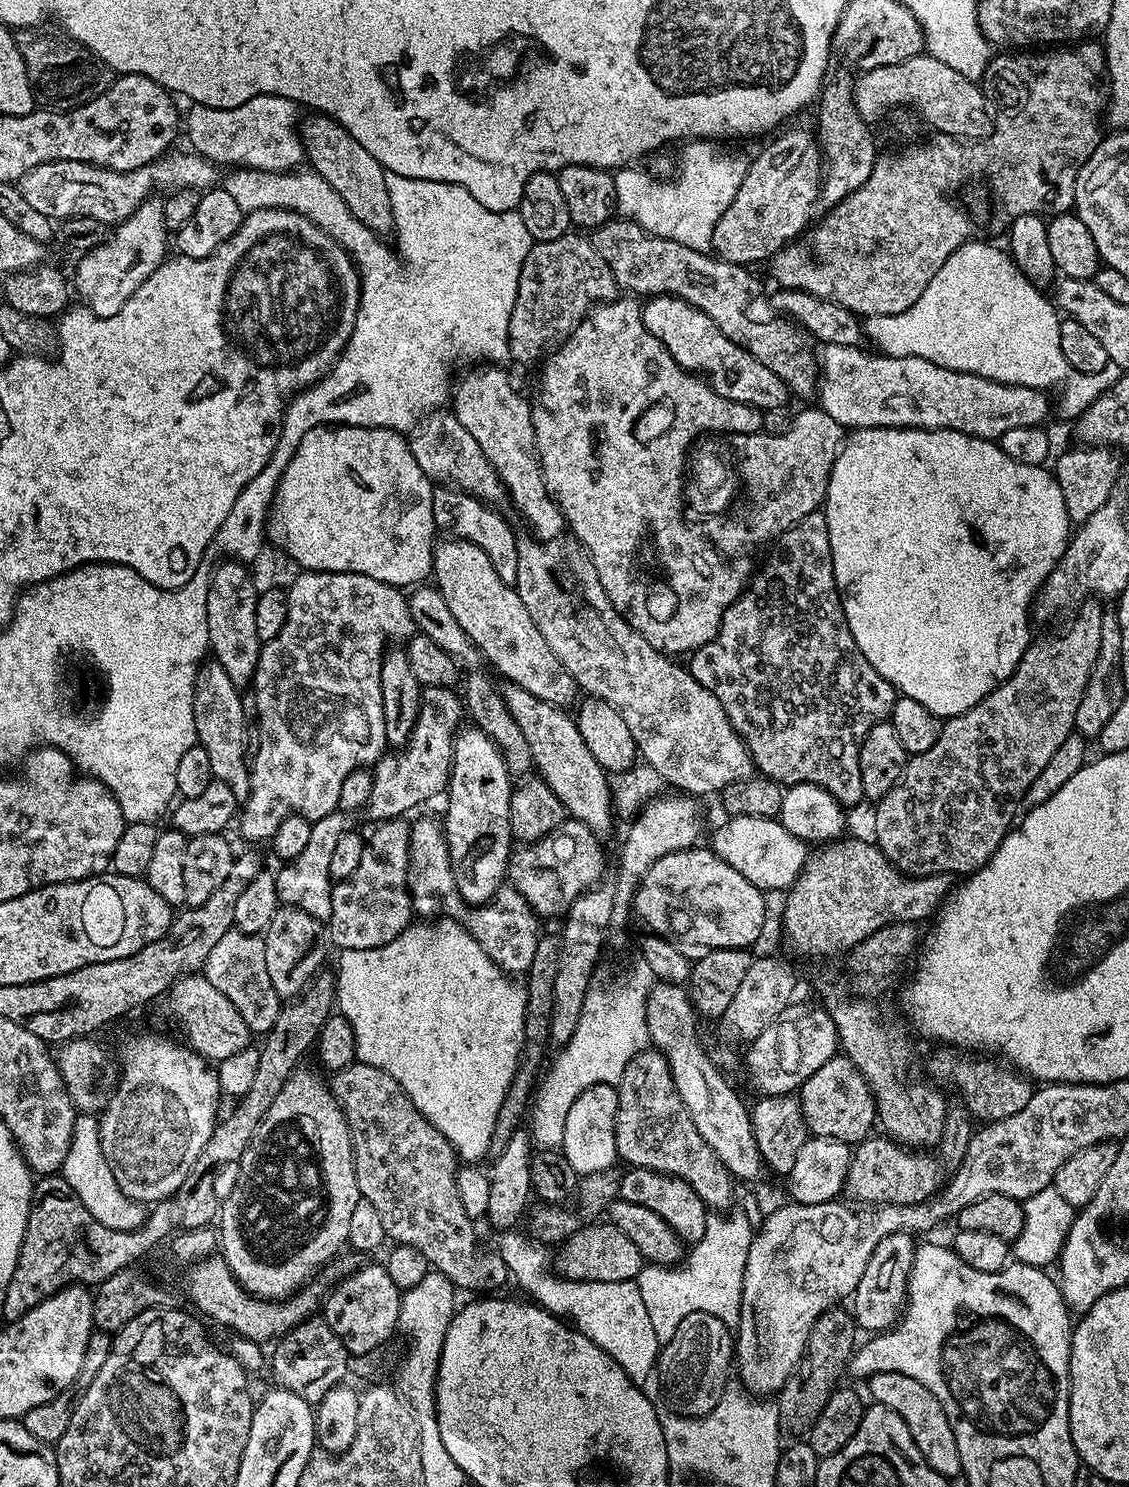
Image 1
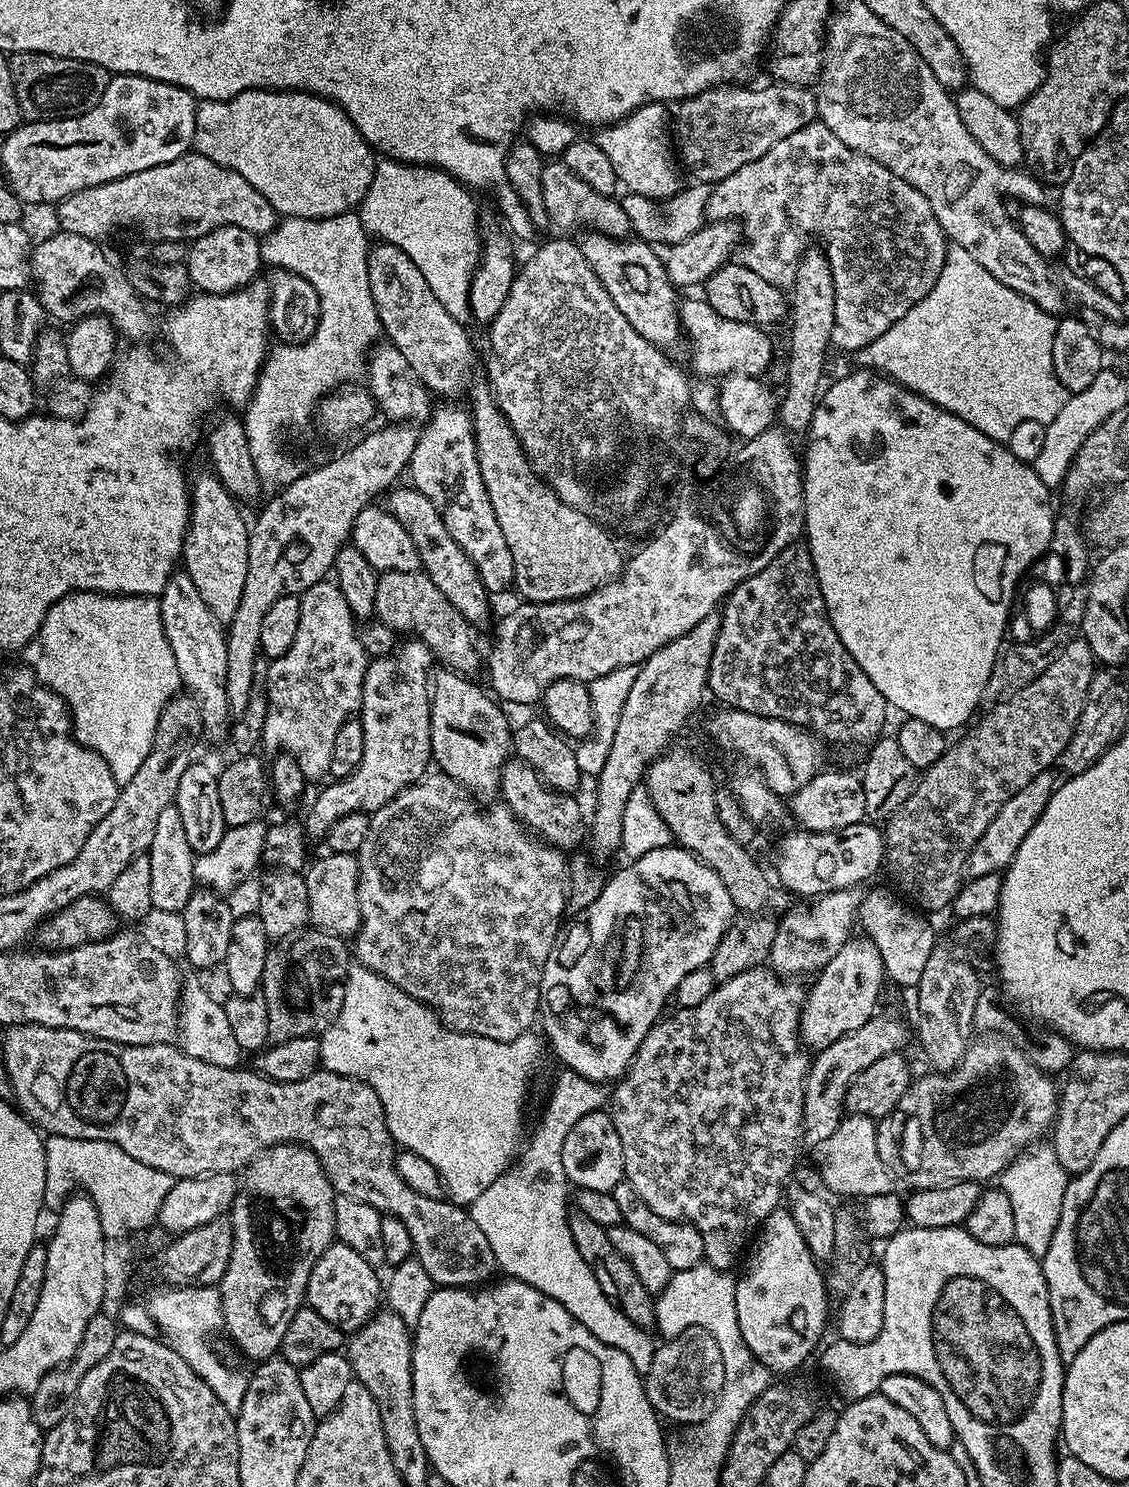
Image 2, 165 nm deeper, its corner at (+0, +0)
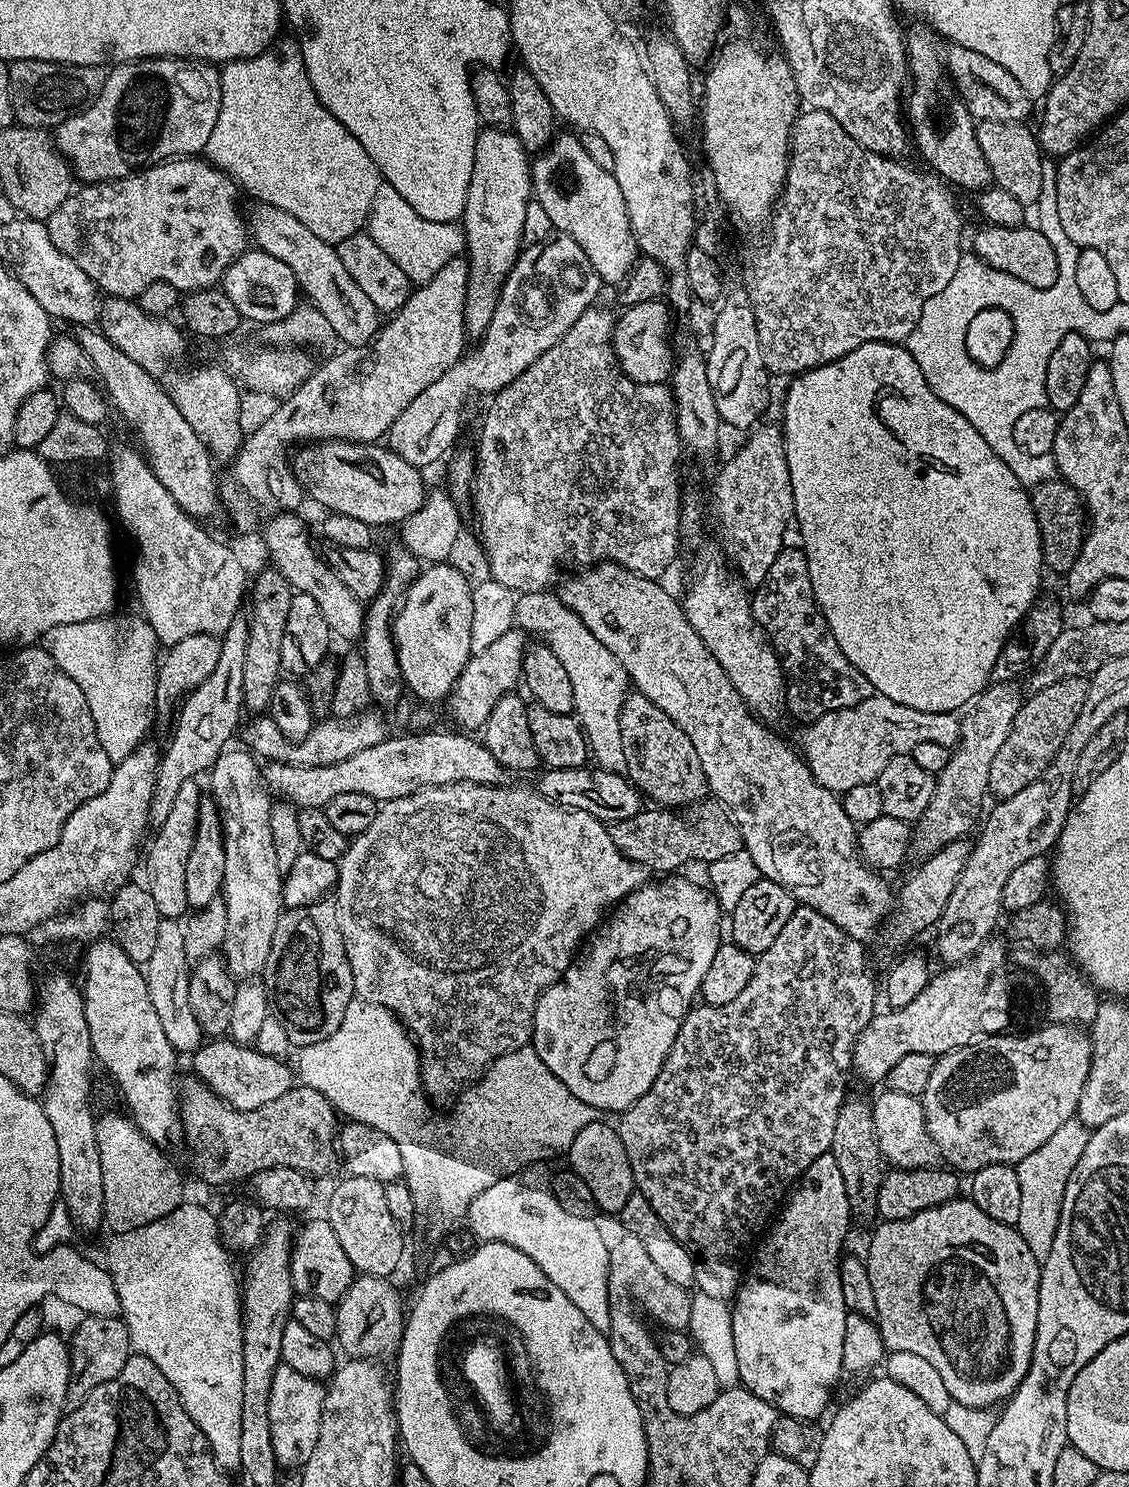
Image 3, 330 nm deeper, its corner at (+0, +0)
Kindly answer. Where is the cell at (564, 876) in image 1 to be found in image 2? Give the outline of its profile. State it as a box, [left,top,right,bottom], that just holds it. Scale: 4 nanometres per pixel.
[498,758,586,850]

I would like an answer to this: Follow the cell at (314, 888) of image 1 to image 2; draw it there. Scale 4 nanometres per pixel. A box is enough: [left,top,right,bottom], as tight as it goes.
[302,638,434,837]

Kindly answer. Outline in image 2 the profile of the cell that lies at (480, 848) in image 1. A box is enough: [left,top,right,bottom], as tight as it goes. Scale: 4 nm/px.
[430,670,513,797]

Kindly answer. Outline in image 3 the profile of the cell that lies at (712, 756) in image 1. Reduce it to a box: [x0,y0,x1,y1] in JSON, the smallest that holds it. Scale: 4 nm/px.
[799,694,960,794]

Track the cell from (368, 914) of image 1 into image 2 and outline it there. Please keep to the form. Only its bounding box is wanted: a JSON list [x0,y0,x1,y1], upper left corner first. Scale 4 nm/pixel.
[303,854,360,938]

